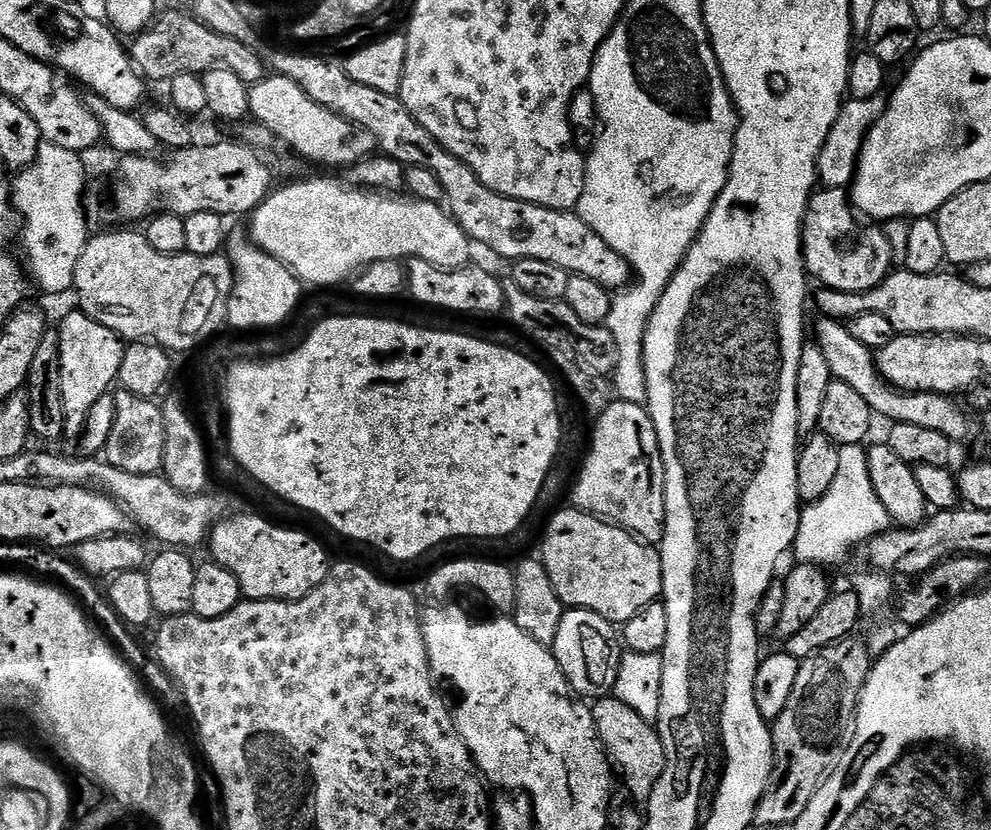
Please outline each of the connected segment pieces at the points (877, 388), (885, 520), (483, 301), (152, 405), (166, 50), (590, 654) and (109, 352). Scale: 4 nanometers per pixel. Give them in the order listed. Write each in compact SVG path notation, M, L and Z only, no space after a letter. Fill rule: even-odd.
M818 320L814 343L826 354L826 366L830 366L833 380L846 382L846 386L854 386L862 398L866 398L866 406L877 417L885 416L892 424L909 424L910 426L926 426L926 430L938 430L938 434L946 434L946 438L967 441L968 431L972 424L968 416L955 404L953 397L938 392L903 392L888 384L880 377L876 368L876 357L873 349L862 346L850 334L847 323L842 320Z
M846 444L840 448L838 475L834 486L826 490L822 498L807 505L800 513L800 525L796 535L794 553L800 562L824 562L820 560L844 560L848 551L857 544L863 545L881 532L888 531L890 521L886 506L878 502L874 486L870 482L868 453L864 444Z
M409 259L406 264L406 292L413 296L420 304L428 308L441 308L444 312L469 312L472 316L496 316L505 311L504 284L492 272L484 268L469 266L466 268L455 268L447 272L445 268L434 266L425 260Z
M120 390L115 393L114 426L103 455L110 466L130 474L156 474L164 466L164 409L155 399Z
M184 12L157 15L147 28L131 37L130 59L145 81L169 82L176 76L199 77L215 68L230 70L230 74L236 75L242 83L249 86L264 79L266 65L257 52L250 50L250 46L242 46L242 42L226 34L214 34L214 30L201 24L195 16Z
M568 608L558 622L558 638L550 646L552 656L558 662L562 674L568 679L568 687L577 697L604 698L616 687L622 640L617 625L602 618L594 610Z
M73 310L56 332L56 341L60 344L60 389L64 407L64 436L79 437L84 430L88 411L98 402L98 398L109 395L111 384L120 379L120 367L124 357L125 341L122 337L94 322L87 314Z

